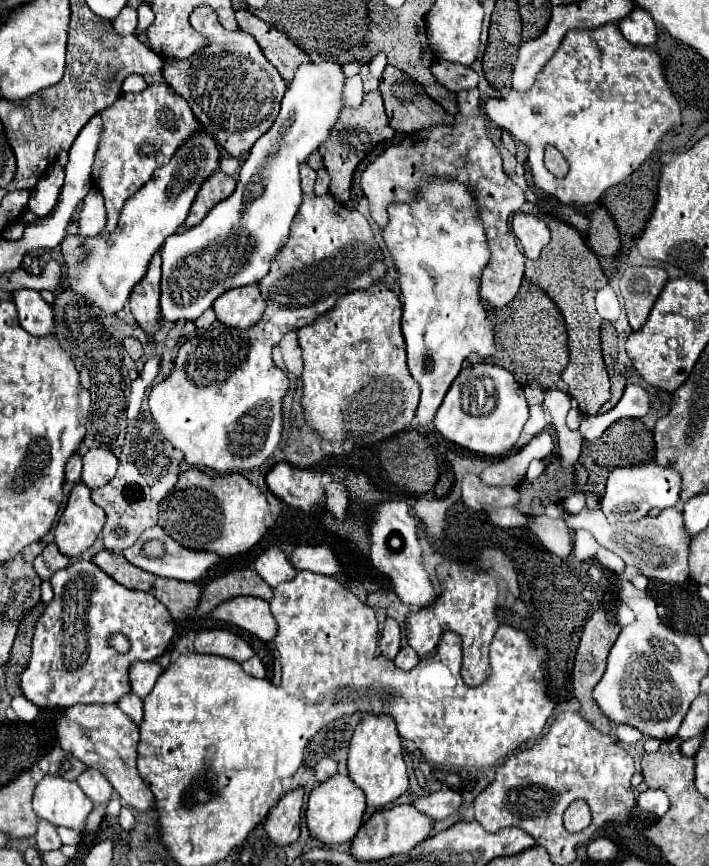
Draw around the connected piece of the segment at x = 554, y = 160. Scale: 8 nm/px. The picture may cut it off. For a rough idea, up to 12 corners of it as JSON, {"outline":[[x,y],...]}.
{"outline":[[546,147],[544,163],[556,177],[566,175],[568,163],[558,149]]}

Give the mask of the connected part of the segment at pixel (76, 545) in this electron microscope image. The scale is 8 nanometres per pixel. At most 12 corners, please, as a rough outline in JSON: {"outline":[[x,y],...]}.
{"outline":[[76,483],[54,527],[62,555],[80,557],[104,527],[90,489]]}

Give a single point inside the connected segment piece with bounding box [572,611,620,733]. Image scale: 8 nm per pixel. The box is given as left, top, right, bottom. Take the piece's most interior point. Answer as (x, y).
(599, 635)

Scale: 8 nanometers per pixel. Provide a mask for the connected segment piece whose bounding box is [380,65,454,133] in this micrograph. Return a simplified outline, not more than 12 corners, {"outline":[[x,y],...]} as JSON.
{"outline":[[404,71],[380,77],[390,125],[402,133],[450,125],[448,115]]}

